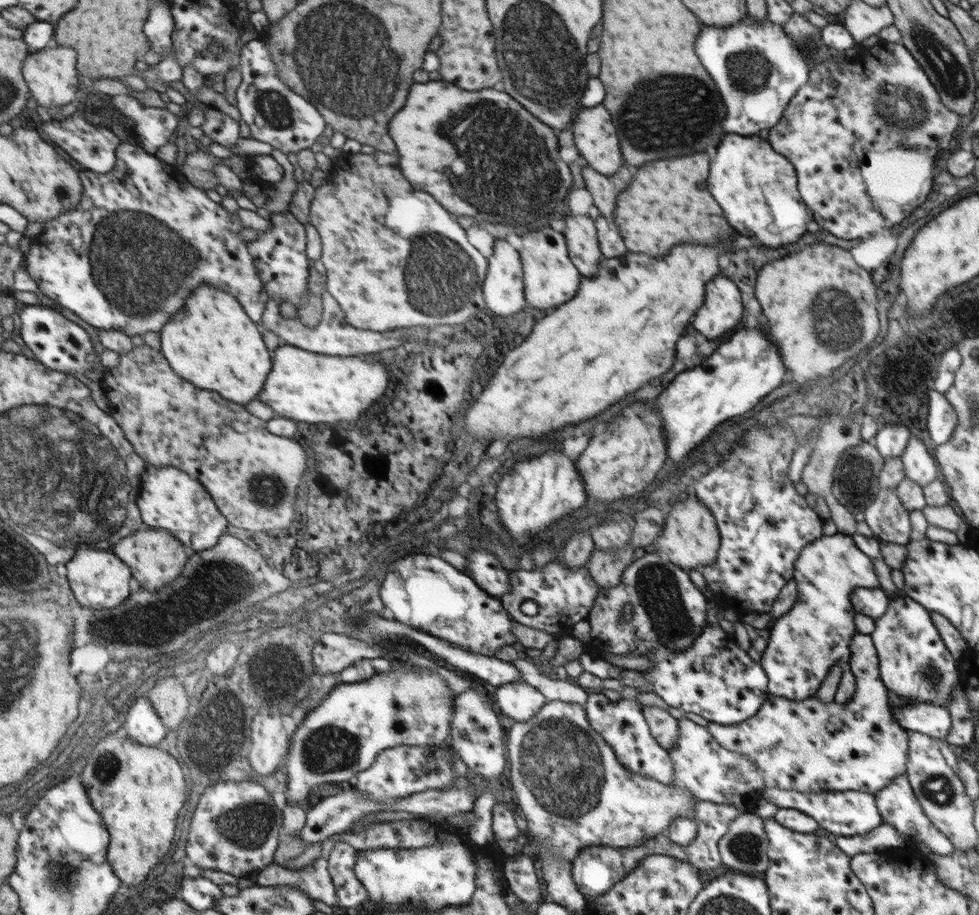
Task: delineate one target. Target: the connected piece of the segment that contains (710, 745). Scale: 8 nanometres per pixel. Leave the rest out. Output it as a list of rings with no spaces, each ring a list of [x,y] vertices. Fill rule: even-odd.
[[[685,717],[676,721],[676,745],[668,750],[674,771],[670,784],[688,790],[697,801],[728,804],[743,813],[753,810],[760,801],[760,790],[765,787],[764,776],[758,766],[738,752],[723,748],[707,727],[699,726]]]

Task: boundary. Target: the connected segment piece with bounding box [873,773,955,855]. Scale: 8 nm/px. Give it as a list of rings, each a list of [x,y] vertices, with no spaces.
[[[906,773],[895,775],[890,783],[887,783],[881,791],[874,792],[874,801],[876,809],[883,823],[891,828],[895,828],[899,834],[905,839],[913,838],[917,842],[925,843],[930,852],[938,855],[950,855],[951,851],[955,850],[954,845],[943,836],[939,830],[935,829],[930,823],[930,819],[923,812],[923,808],[918,803],[917,797],[914,795],[913,789],[910,787]]]

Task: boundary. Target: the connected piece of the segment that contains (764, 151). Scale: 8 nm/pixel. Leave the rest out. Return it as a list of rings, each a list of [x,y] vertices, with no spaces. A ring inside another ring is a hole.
[[[757,135],[723,136],[719,148],[715,150],[715,158],[711,160],[711,196],[715,196],[723,212],[727,212],[727,222],[741,236],[756,238],[760,246],[767,248],[795,242],[806,231],[805,224],[812,220],[811,210],[801,201],[796,184],[796,172],[791,163],[775,151],[767,140],[762,140]]]

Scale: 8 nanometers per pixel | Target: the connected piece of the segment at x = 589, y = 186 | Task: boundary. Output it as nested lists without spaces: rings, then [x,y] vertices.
[[[589,165],[581,169],[584,187],[591,195],[593,206],[600,214],[607,216],[613,210],[615,196],[631,182],[631,174],[625,166],[619,166],[619,170],[613,176],[603,176]]]

